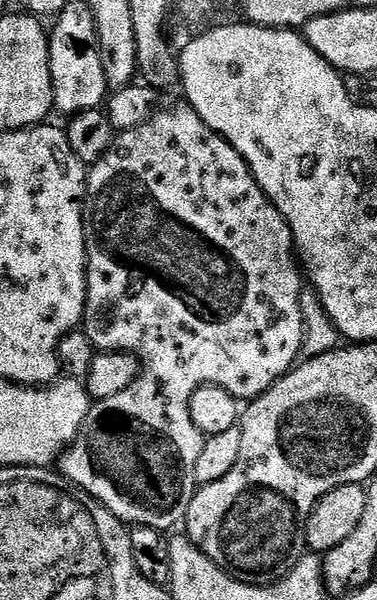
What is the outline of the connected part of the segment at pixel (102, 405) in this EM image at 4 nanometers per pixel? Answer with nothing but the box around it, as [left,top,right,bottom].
[58,104,304,531]

